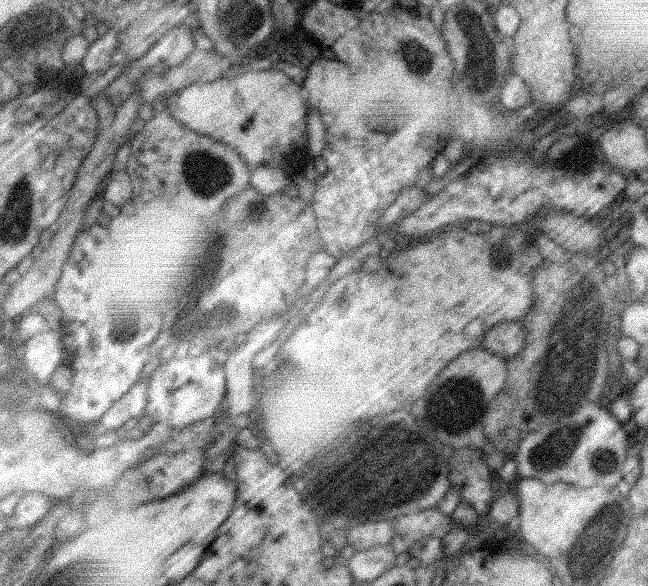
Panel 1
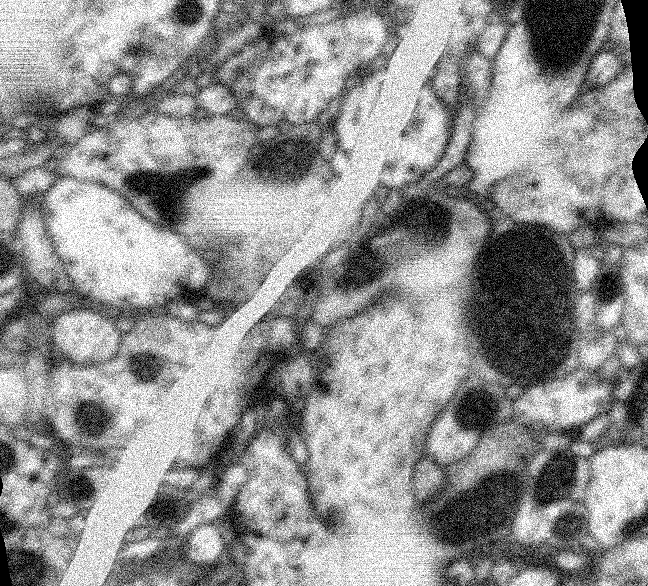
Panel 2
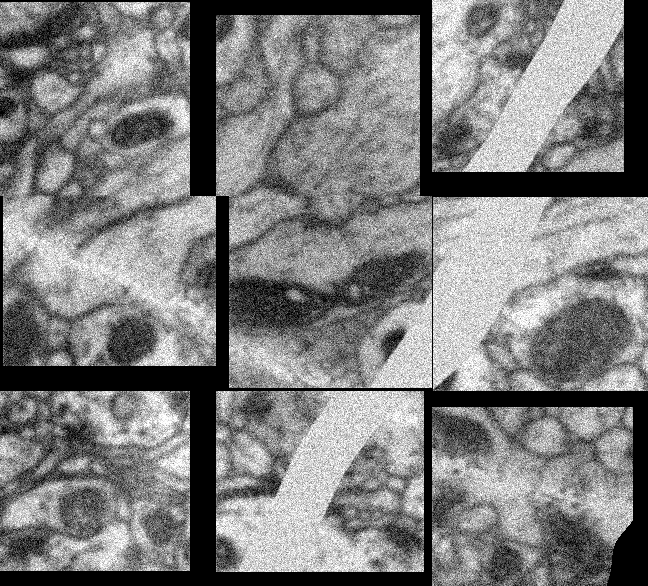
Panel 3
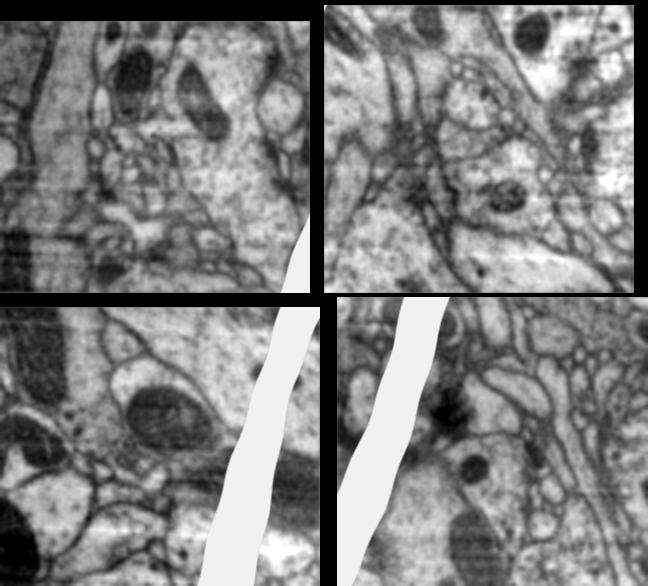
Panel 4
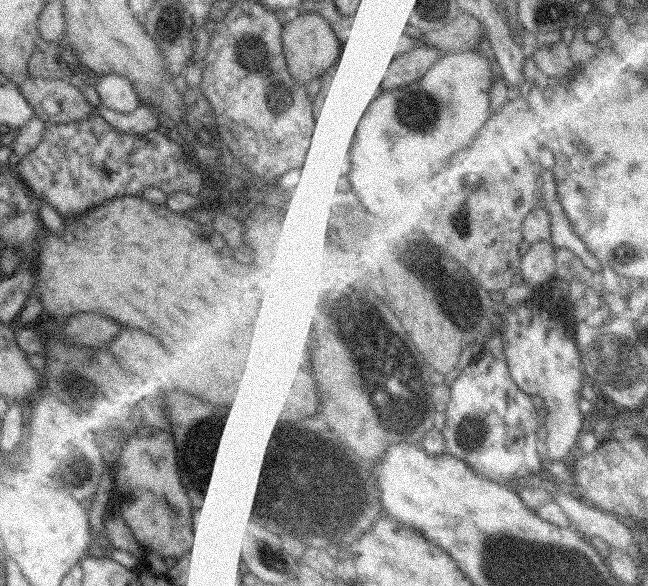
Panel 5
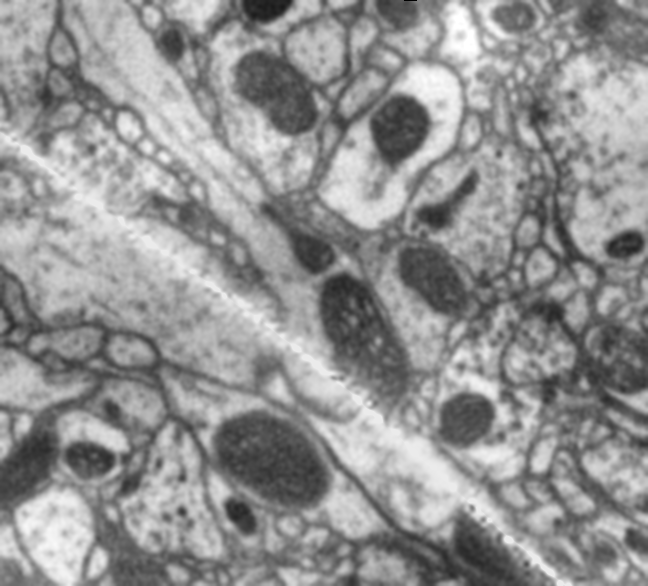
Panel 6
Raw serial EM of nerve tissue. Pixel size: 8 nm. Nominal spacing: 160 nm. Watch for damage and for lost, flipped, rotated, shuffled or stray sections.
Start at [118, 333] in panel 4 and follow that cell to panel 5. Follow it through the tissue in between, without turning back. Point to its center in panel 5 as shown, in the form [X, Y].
[92, 329]

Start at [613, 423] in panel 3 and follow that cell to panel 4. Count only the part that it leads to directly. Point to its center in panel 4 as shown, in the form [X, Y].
[280, 107]

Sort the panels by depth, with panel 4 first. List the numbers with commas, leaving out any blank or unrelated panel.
4, 1, 2, 5, 6, 3

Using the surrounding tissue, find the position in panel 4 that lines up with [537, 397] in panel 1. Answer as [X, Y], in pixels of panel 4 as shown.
[73, 402]

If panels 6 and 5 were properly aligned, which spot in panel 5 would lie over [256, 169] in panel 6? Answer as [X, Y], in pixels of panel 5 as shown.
[243, 153]

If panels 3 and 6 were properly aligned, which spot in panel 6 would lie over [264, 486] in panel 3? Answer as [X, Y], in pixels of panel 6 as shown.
[544, 224]

